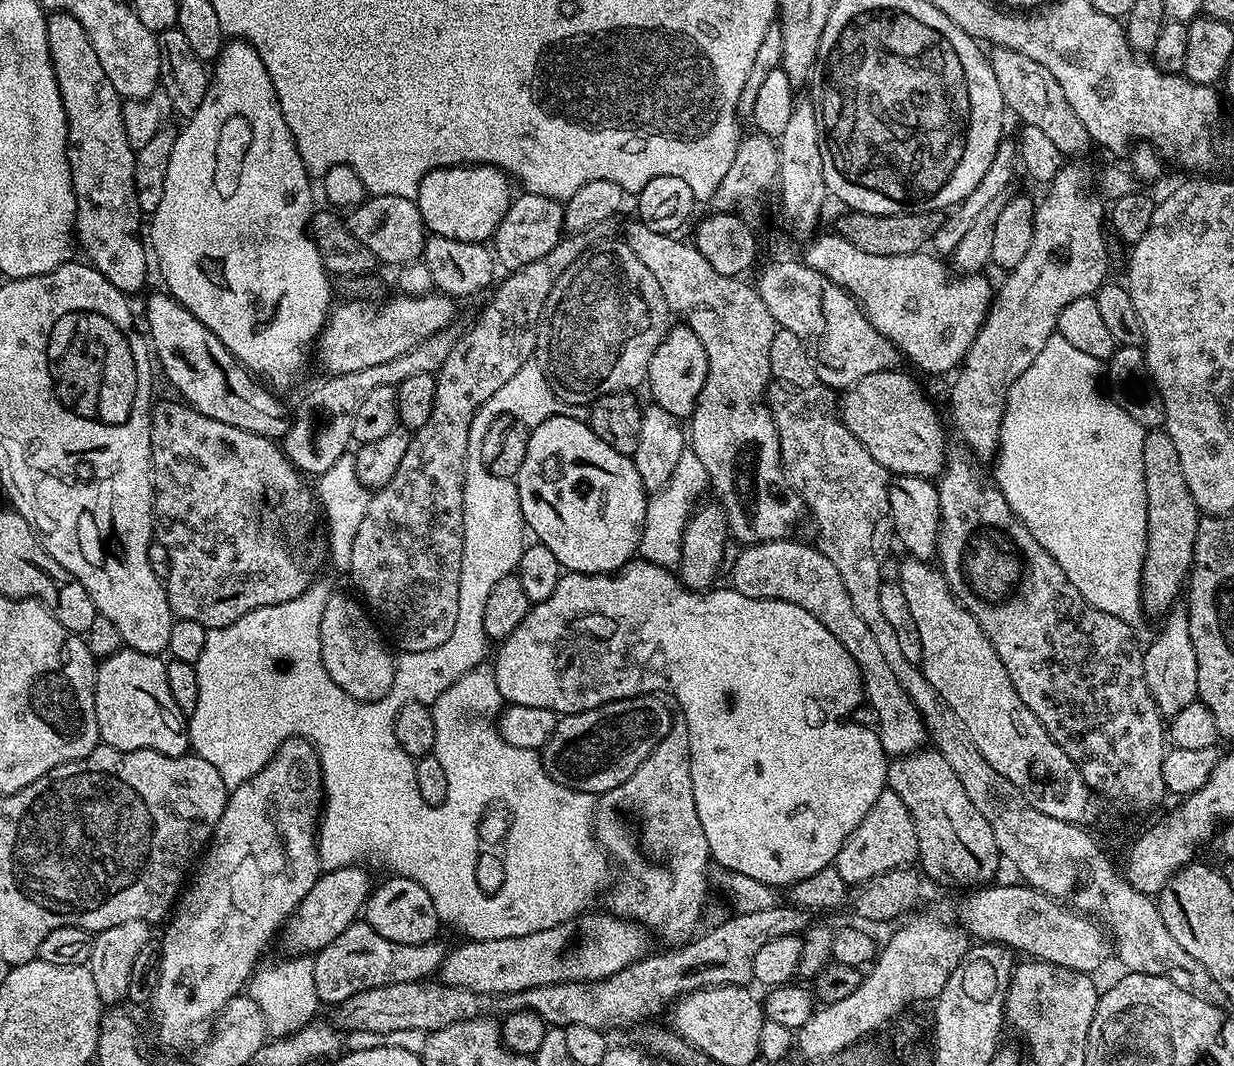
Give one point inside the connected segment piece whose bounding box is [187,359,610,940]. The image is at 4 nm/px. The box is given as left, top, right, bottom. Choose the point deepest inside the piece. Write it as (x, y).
(261, 681)

